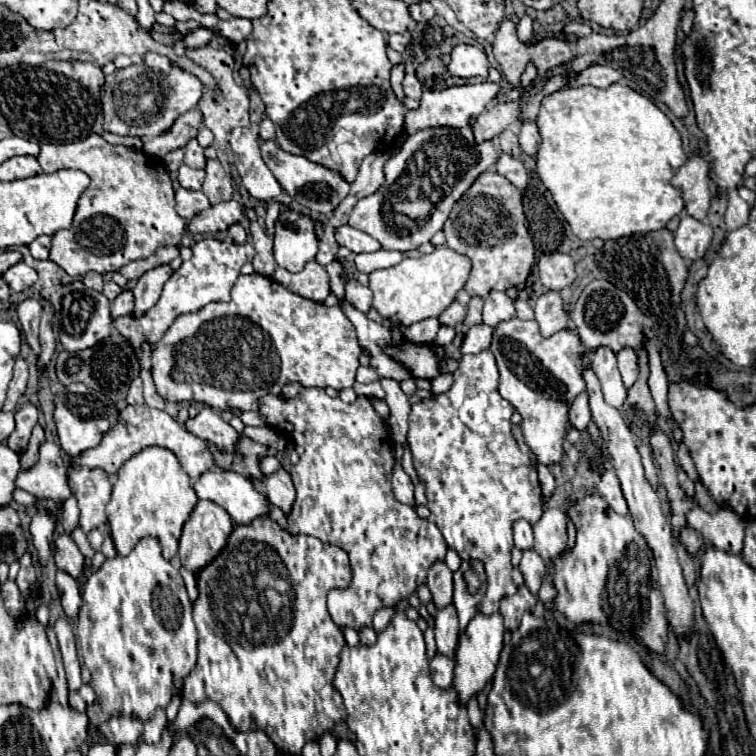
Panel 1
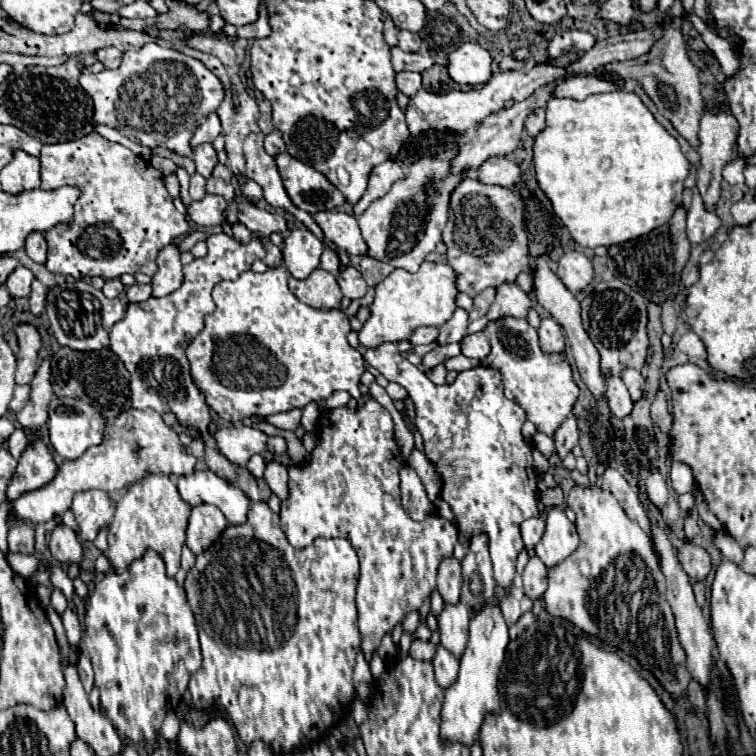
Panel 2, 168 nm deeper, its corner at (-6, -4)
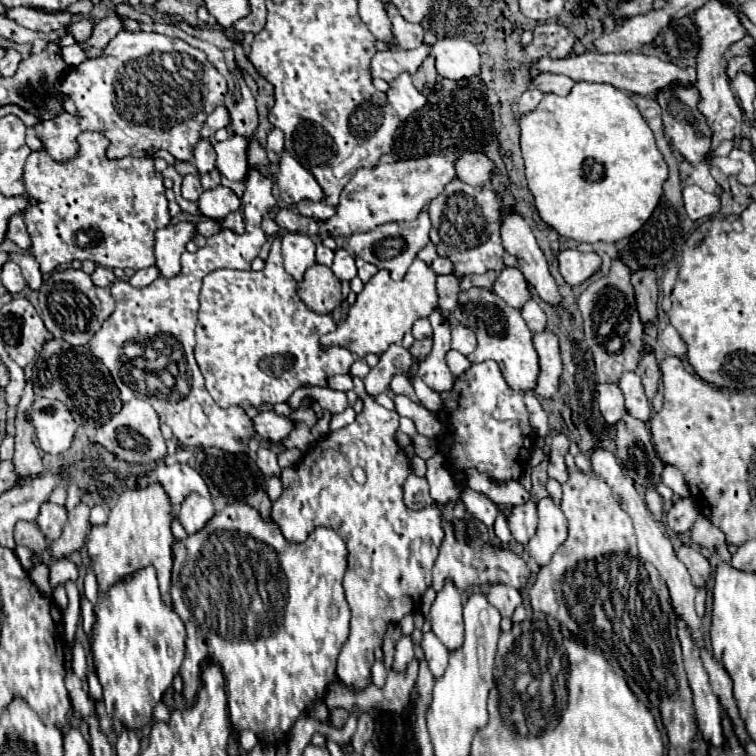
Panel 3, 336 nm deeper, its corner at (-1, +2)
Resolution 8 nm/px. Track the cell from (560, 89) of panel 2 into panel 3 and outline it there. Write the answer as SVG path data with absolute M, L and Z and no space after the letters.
M539 73L533 77L533 85L541 93L555 93L555 95L567 95L577 81L567 75L551 75L551 73Z

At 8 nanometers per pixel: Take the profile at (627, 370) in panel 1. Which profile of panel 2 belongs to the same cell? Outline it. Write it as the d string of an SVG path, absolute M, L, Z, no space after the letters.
M628 369L628 371L624 371L624 375L620 375L620 377L622 377L622 381L626 383L626 387L628 387L628 391L630 391L630 397L632 397L634 401L638 401L638 399L642 397L642 389L644 389L644 379L642 379L640 371Z

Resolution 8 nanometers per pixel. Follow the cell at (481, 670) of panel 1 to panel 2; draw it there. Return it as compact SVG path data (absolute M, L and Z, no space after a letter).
M484 605L470 619L470 639L460 659L460 671L456 681L446 689L444 705L440 711L440 739L444 743L472 745L478 739L478 729L486 715L498 715L498 671L504 661L506 645L510 641L508 627L500 613L500 607Z

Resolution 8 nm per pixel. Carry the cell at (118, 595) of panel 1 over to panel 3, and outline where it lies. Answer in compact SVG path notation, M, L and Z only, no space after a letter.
M147 565L137 569L129 577L123 577L107 593L99 593L95 603L95 625L91 631L91 653L95 663L95 673L103 687L103 703L111 719L123 723L127 729L143 729L153 723L153 709L161 701L163 693L171 687L175 675L183 665L185 657L185 625L181 617L173 611L173 605L165 603L159 585L155 567Z

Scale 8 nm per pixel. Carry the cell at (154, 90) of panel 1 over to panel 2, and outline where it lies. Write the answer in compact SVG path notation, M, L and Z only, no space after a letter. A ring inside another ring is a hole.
M146 43L138 49L128 49L122 55L122 65L114 71L100 71L92 75L80 75L80 87L94 101L94 119L102 125L114 127L124 137L146 147L168 147L178 155L192 155L190 139L196 127L214 113L222 99L224 89L220 79L206 69L206 65L194 57L188 57L176 49L170 49L168 61L162 55L162 47ZM168 65L168 79L164 79L164 67ZM160 69L160 71L158 71Z

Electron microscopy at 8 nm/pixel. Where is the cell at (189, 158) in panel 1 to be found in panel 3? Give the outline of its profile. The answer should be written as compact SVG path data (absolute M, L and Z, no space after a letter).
M201 139L193 151L193 163L199 171L199 175L209 173L215 169L215 149L209 143L209 139Z

